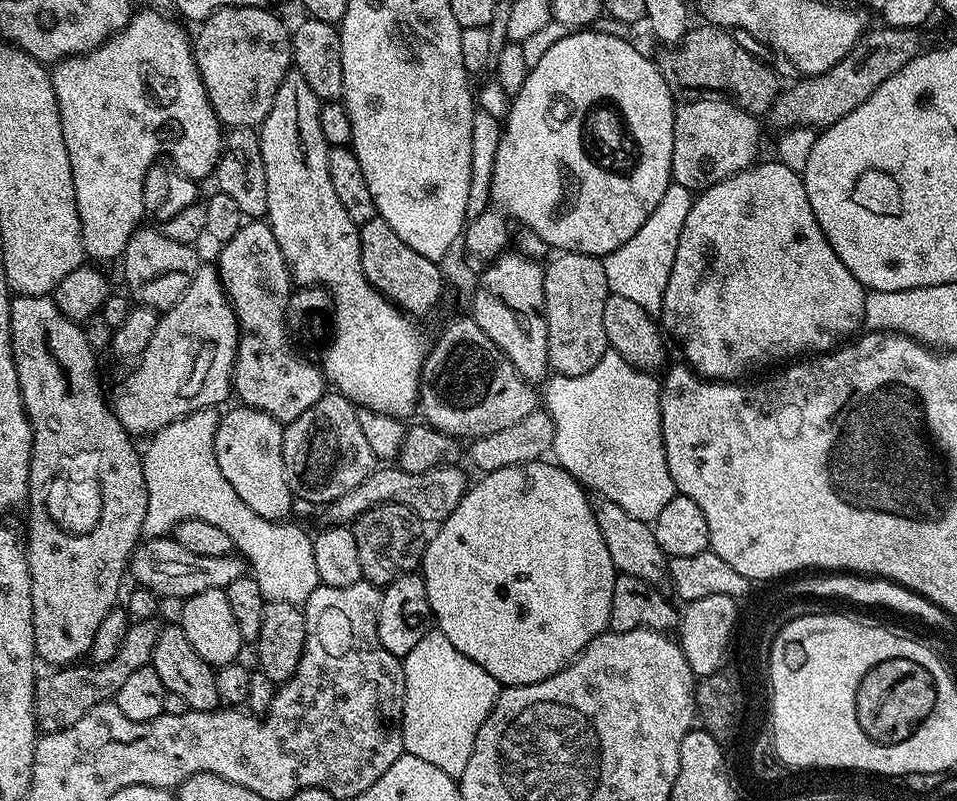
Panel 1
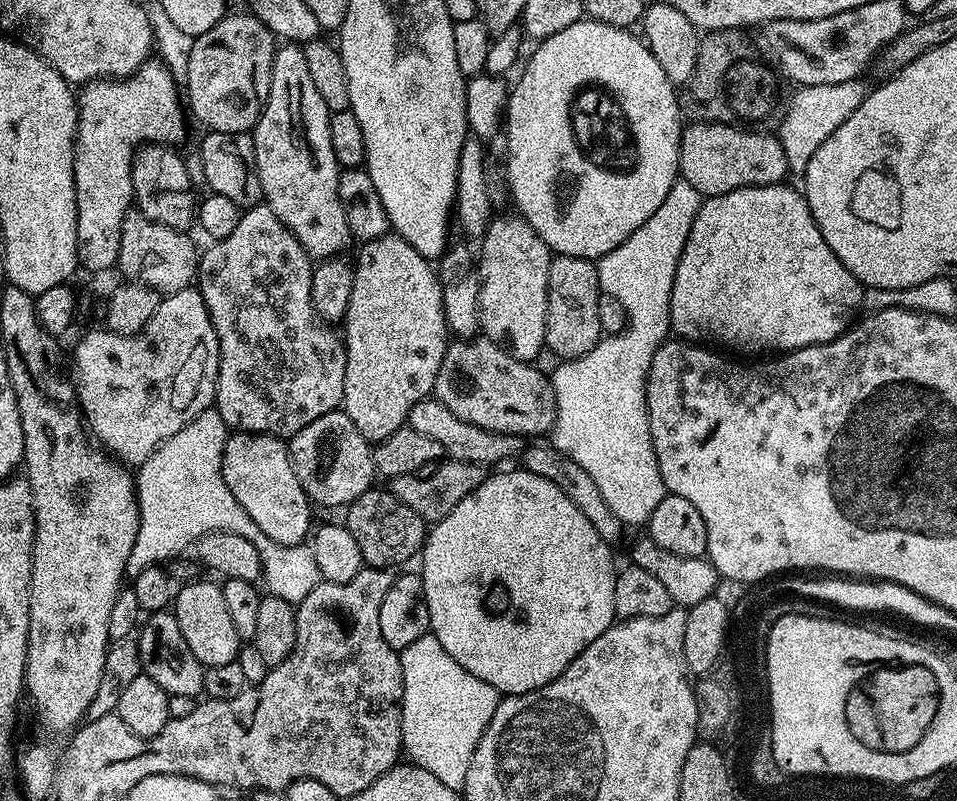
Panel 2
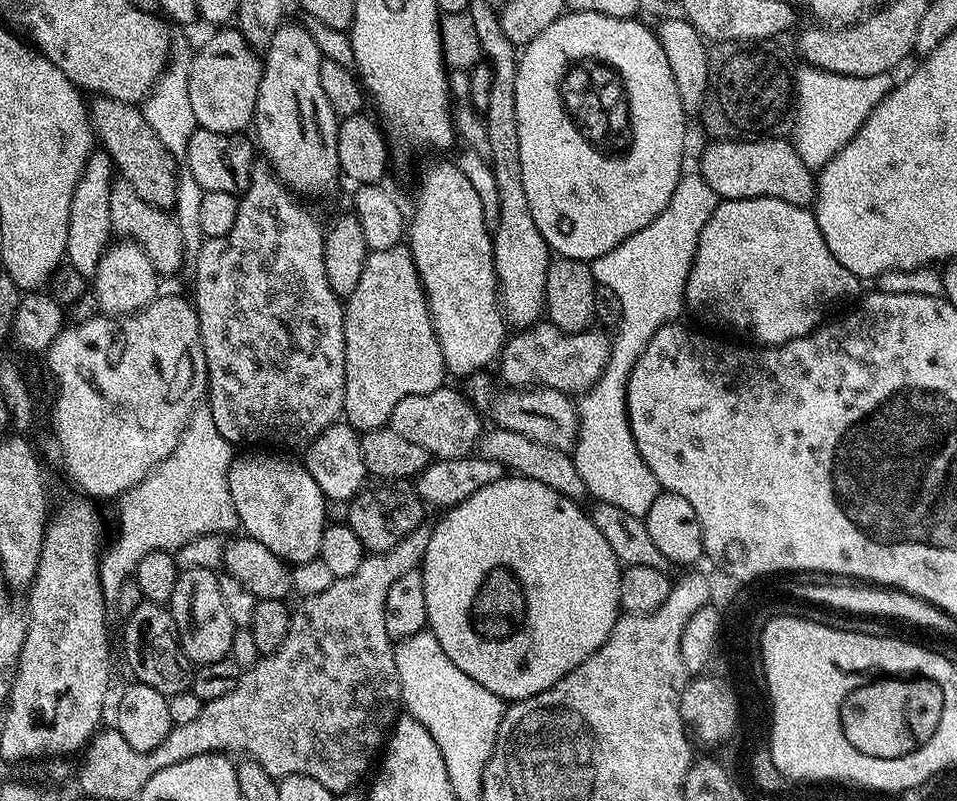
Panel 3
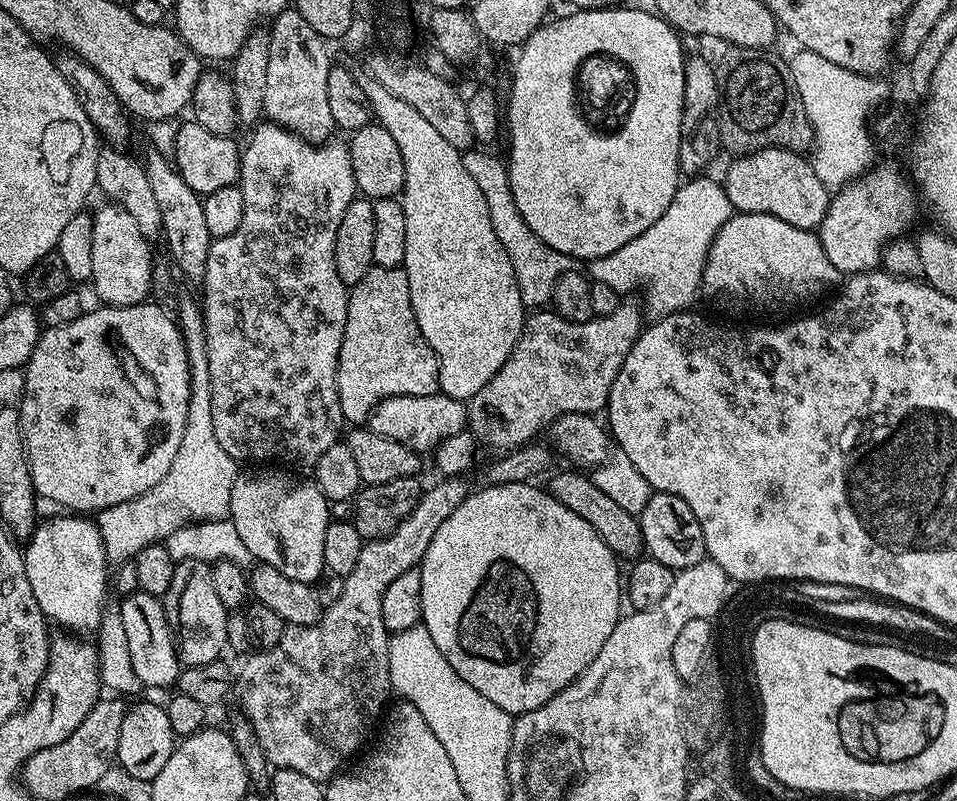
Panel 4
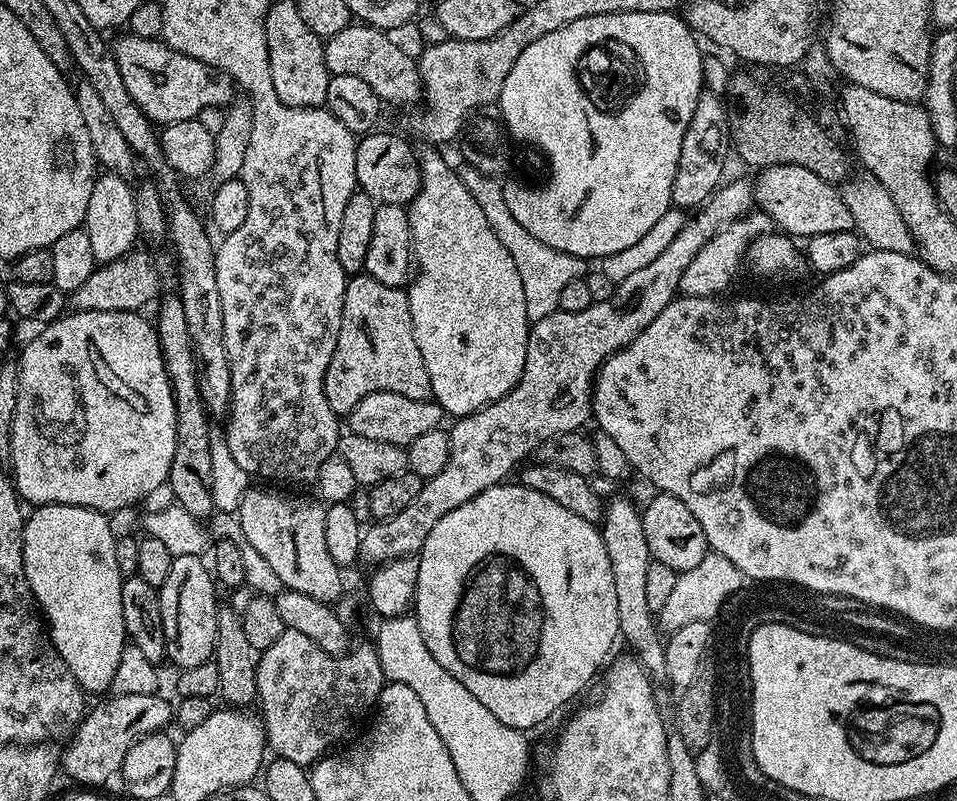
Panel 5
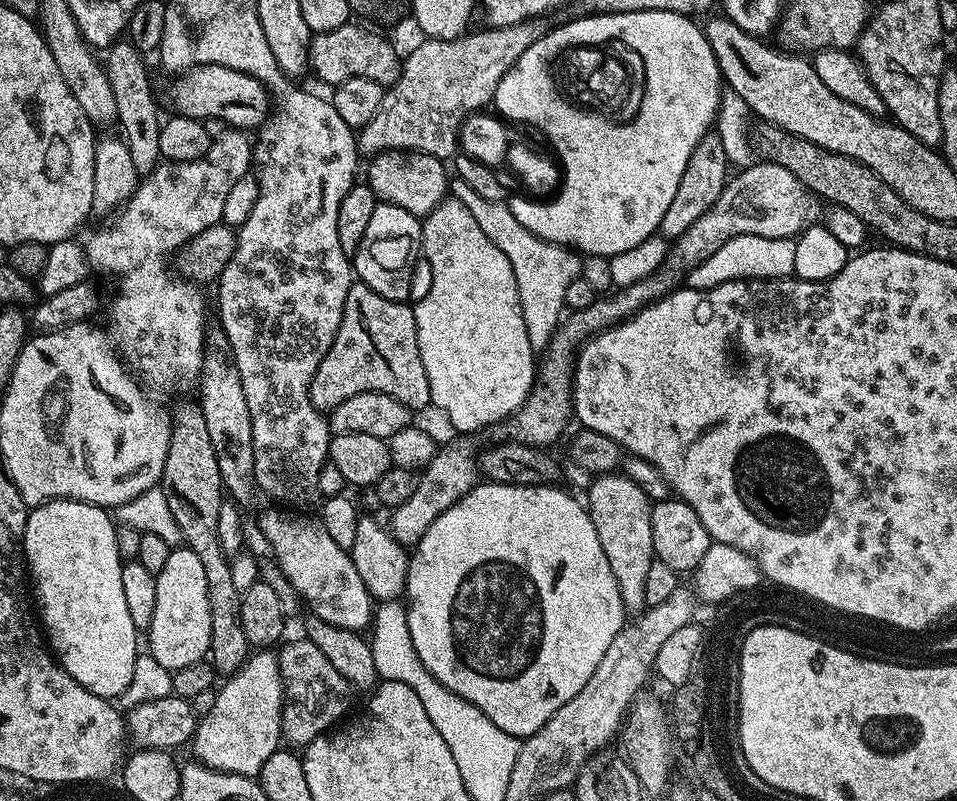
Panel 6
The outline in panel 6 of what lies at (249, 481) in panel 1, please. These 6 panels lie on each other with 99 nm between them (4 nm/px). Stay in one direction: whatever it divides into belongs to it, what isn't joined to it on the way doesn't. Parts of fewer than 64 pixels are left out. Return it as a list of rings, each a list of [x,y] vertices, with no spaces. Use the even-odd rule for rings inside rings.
[[[272,508],[260,516],[264,540],[272,547],[277,567],[293,583],[301,601],[312,603],[311,615],[315,619],[352,632],[367,629],[374,615],[374,601],[358,570],[354,570],[349,549],[335,544],[315,515],[303,516],[300,510],[284,511],[288,512]]]

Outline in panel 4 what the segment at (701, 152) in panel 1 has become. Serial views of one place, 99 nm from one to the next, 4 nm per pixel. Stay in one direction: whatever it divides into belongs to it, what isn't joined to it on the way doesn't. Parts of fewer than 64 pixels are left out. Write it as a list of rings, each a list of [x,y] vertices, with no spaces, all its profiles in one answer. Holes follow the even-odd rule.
[[[763,148],[749,156],[736,156],[722,183],[728,203],[736,212],[774,214],[799,228],[819,229],[830,199],[830,188],[814,174],[807,155],[785,148]]]

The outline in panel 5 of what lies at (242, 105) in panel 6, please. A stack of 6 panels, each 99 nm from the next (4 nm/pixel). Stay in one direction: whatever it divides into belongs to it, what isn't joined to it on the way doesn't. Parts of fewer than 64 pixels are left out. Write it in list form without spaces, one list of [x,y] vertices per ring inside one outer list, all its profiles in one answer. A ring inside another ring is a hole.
[[[124,34],[114,44],[114,51],[118,70],[122,70],[122,82],[126,82],[126,90],[130,90],[130,98],[134,98],[153,125],[195,120],[203,108],[223,109],[234,99],[234,82],[225,72],[174,50],[163,39]]]

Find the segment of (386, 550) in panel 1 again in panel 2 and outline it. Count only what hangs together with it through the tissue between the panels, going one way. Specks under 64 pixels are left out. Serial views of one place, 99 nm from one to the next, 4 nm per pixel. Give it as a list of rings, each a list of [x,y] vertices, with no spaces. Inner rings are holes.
[[[373,486],[363,492],[353,504],[347,505],[346,526],[362,550],[362,558],[369,568],[399,569],[412,555],[423,549],[426,539],[426,522],[410,506],[396,499],[387,487]]]

